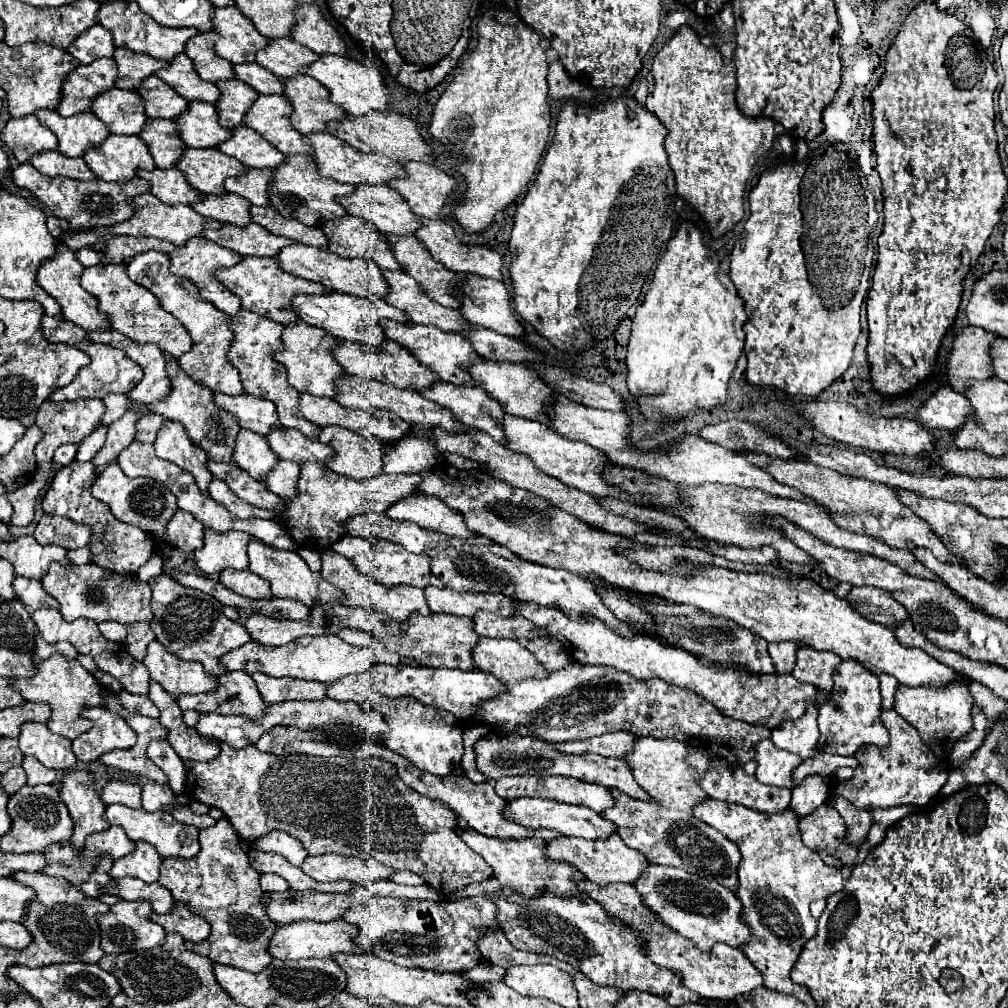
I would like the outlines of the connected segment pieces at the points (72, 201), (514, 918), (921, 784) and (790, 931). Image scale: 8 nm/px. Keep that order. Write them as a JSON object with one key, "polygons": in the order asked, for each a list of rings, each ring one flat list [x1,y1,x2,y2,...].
{"polygons":[[[24,163,18,169,12,171,12,181,16,187,28,189,38,201,46,203,52,213,60,219,66,219,74,231,80,229,94,229,104,225,116,225,132,215,132,207,128,205,128,199,140,193,148,193,148,181,134,177,132,181,122,183,104,183,102,179,92,181,76,181,68,177,46,177,32,169,32,165]],[[490,877,488,881,466,885,464,889,448,895,446,899,452,901,474,895,492,897,492,903,498,907,496,919,500,929,504,931,506,939,520,951,546,953,560,961,566,961,578,971,582,971,596,985,620,987,624,991,648,991,664,997,670,1005,682,1005,684,1001,700,1001,696,993,688,991,680,983,678,975,654,965,642,953,642,939,632,933,632,929,626,929,620,921,612,919,594,899,584,893,576,893,574,897,556,897,554,893,524,897,522,893,504,893,500,883]],[[882,711,882,723,890,731,890,745,886,749,878,749,872,745,864,745,856,753,860,759,858,769,854,769,854,777,842,783,830,785,830,799,844,797,856,809,886,809,896,805,920,805,926,807,942,789,948,779,948,765,944,759,936,757,928,745,922,743,920,735,912,725,908,725,894,711]],[[708,799,694,809,694,815,724,833,742,853,736,897,742,901,742,921,752,929,752,939,740,945,742,953,762,971,764,987,792,995,806,1007,816,1007,808,989,792,983,790,969,804,943,816,935,816,919,810,915,810,903,828,899,844,887,840,869,826,865,816,851,802,843,796,815,790,809,778,815,766,815,738,803]]]}

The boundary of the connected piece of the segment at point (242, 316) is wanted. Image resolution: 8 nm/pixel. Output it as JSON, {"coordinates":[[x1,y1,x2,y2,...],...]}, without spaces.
{"coordinates":[[240,309,238,315,230,315,228,317,228,325,232,329,232,345,226,353,228,361,238,369,240,373,240,379,242,379,242,385,244,385,244,391,250,393,250,395,256,395,256,397,262,397,262,399,270,399,276,409,278,409,278,419,284,427,292,427,292,429,298,429,300,433,304,433,306,437,310,439,318,439,318,429,314,423,306,421,300,413,300,403,298,403,298,397,300,393,296,393,290,383,286,381,286,367,276,363,272,359,272,355,280,349,280,335,282,335,282,325,268,319,268,317,262,317,262,315,256,315,256,313,250,313,246,309]]}

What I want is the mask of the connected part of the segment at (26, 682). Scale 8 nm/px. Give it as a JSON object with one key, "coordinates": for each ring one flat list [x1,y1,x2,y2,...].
{"coordinates":[[52,655,48,659,44,659,38,667,36,667,36,675,32,677,10,677,10,685,12,689,16,689,24,699,30,701,44,701,50,705,52,715,48,719,48,729,52,733,64,735,68,739,76,739,78,735,82,735,84,731,88,731,92,725,88,719,80,717,82,709,88,707,102,707,102,699,100,699,100,691,98,691,98,681,92,673,88,673,78,661,70,661,62,655]]}

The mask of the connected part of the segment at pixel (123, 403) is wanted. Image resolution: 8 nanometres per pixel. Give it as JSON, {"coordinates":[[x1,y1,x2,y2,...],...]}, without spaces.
{"coordinates":[[120,393,120,395,106,395,104,397,104,405,106,405,106,413,104,413,104,425,114,423,116,419,122,417,122,413,128,411,128,405,132,405,132,399,128,397,128,393]]}

